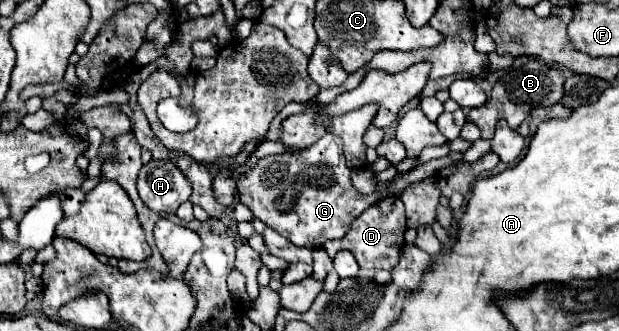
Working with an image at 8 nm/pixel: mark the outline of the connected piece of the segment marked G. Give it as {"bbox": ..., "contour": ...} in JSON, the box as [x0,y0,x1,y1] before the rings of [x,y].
{"bbox":[238,135,378,247],"contour":[[[324,135],[314,145],[296,151],[262,157],[252,169],[244,171],[238,181],[240,203],[246,205],[256,219],[278,231],[296,247],[322,247],[328,239],[340,239],[348,225],[370,205],[378,195],[360,195],[352,187],[350,169],[342,155],[342,141],[336,135]]]}

